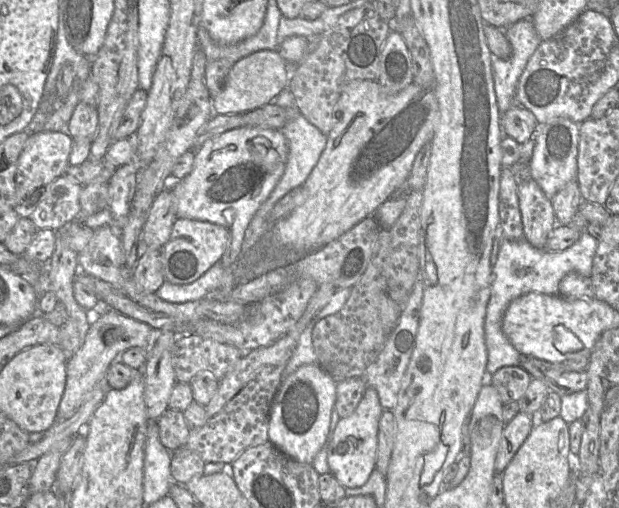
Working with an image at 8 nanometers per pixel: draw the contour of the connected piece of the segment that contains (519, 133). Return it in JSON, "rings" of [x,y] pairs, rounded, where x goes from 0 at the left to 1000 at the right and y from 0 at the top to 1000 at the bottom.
{"rings":[[[830,203],[816,222],[809,224],[808,248],[813,266],[827,270],[843,283],[863,268],[871,244],[858,219]]]}

